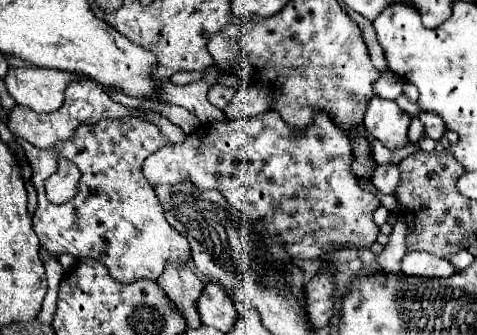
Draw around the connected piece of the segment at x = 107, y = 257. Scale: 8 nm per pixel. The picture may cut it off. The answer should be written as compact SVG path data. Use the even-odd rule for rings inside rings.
M136 115L80 125L72 139L46 151L28 145L24 139L18 139L18 143L30 161L32 183L38 191L38 209L32 219L34 233L52 257L68 253L74 259L96 259L106 265L116 281L122 283L130 283L140 277L156 281L168 261L188 261L190 247L186 237L164 219L164 209L142 175L144 159L156 153L156 149L168 145L164 135L156 125L148 123L148 119ZM58 157L66 157L82 173L78 195L62 205L50 203L44 193L44 181L58 171Z

